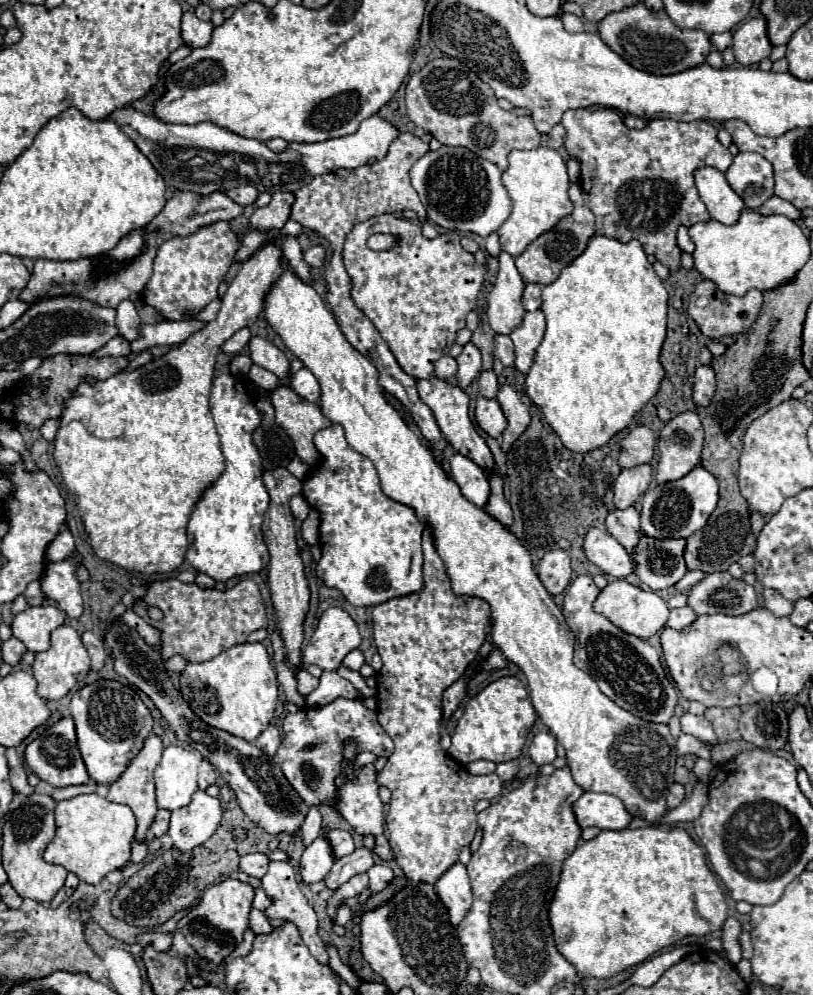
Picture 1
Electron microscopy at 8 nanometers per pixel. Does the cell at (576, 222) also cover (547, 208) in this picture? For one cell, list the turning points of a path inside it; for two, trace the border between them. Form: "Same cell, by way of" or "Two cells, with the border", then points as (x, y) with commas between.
Two cells, with the border (515, 257), (522, 254), (528, 247), (528, 244), (531, 244), (536, 238), (555, 228), (562, 218), (573, 212), (574, 205), (569, 197), (571, 183)

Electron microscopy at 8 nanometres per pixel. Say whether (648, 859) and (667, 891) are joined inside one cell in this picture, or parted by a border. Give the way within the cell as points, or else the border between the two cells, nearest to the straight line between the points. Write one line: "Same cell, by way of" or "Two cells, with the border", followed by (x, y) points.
Same cell, by way of (675, 887)

